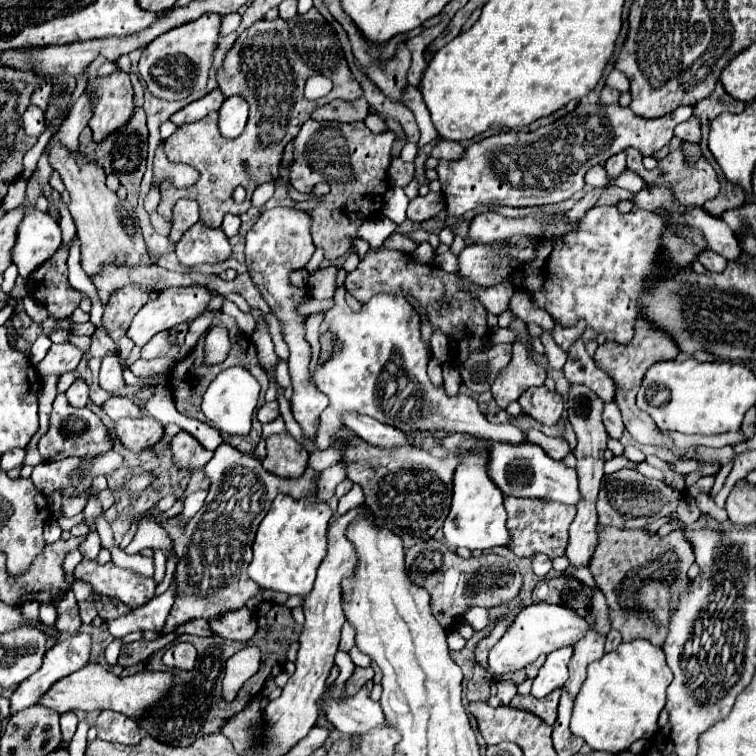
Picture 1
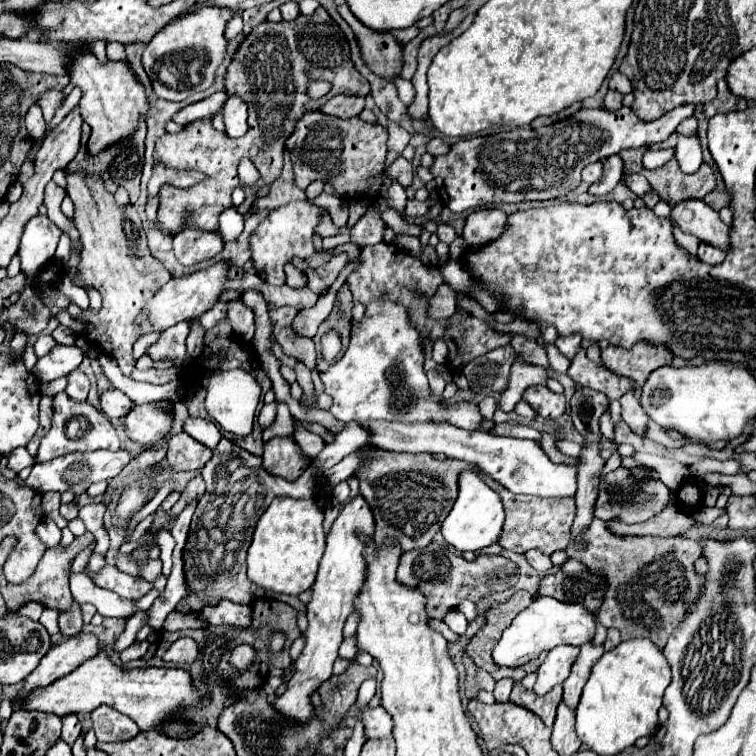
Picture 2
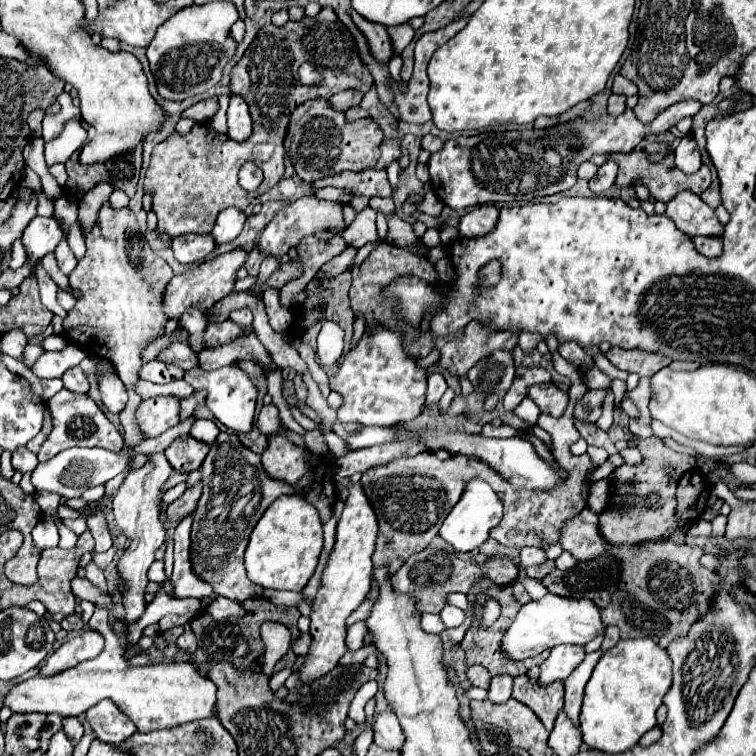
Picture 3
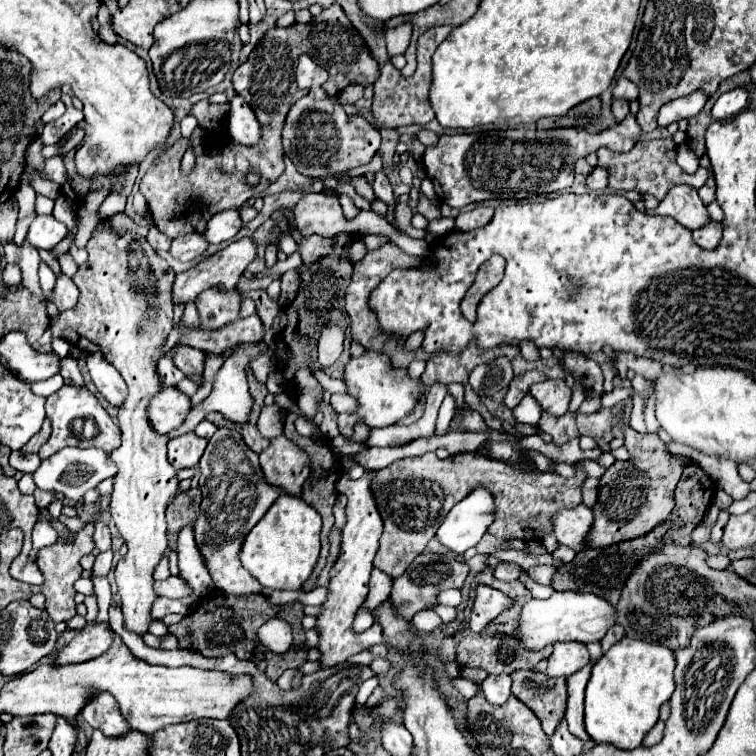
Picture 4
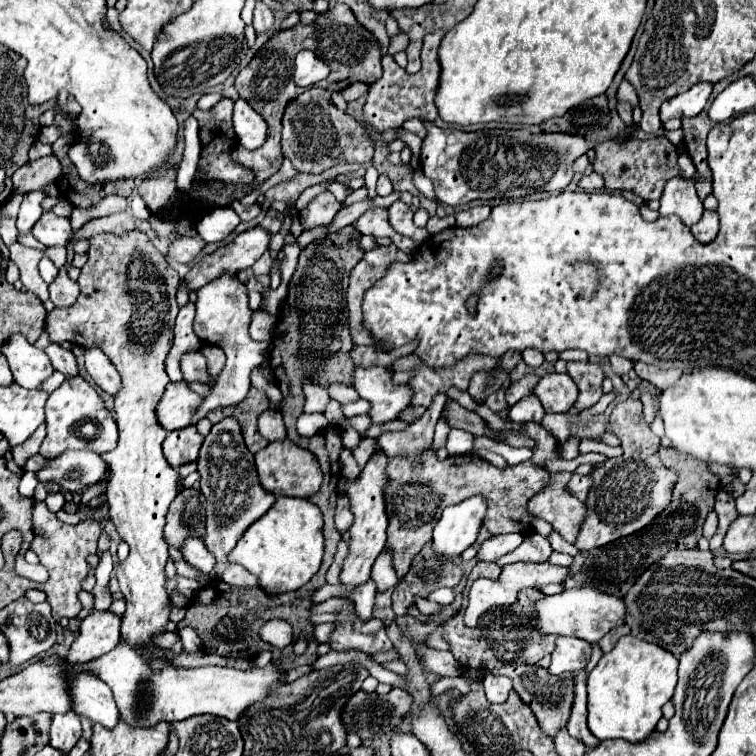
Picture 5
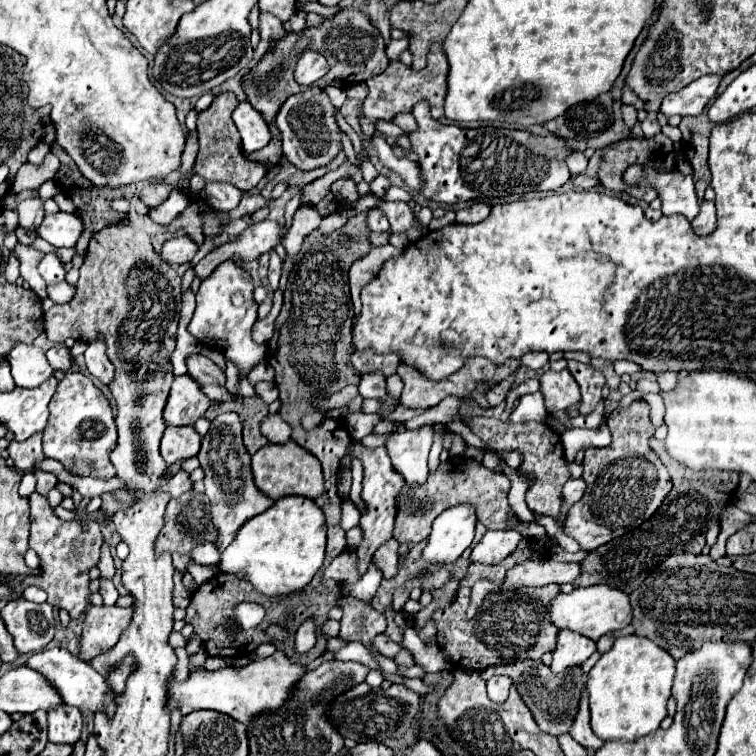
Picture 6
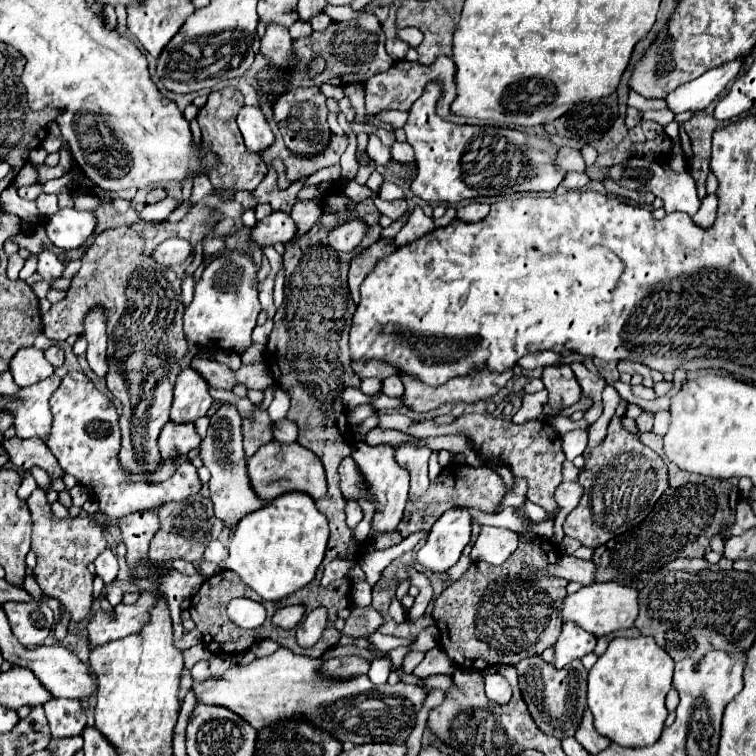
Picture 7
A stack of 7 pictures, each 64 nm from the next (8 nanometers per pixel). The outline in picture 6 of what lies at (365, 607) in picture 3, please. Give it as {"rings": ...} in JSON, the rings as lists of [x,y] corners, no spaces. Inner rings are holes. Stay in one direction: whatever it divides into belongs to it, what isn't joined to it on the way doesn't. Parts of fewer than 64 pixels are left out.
{"rings":[[[388,540],[374,556],[376,568],[382,572],[382,578],[394,578],[398,574],[398,544],[396,540]]]}

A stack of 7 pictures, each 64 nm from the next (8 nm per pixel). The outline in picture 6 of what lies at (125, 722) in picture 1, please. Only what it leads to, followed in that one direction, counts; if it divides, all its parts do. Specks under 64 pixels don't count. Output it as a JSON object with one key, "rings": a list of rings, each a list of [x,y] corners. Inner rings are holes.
{"rings":[[[44,648],[38,654],[32,654],[32,658],[28,658],[28,666],[38,670],[40,674],[44,674],[62,694],[64,702],[70,706],[76,706],[80,712],[104,712],[108,718],[114,716],[116,712],[116,702],[114,702],[114,694],[108,688],[106,680],[86,662],[78,660],[76,656],[72,656],[68,650],[64,648]]]}

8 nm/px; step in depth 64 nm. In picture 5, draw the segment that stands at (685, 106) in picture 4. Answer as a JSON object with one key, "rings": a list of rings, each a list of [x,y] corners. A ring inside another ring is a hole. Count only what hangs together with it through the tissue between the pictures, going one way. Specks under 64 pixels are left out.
{"rings":[[[708,82],[694,84],[688,92],[680,94],[680,96],[674,96],[674,98],[670,98],[670,100],[666,100],[662,104],[660,120],[666,122],[670,118],[692,118],[692,116],[698,116],[704,110],[710,92],[712,92],[712,84],[708,84]]]}

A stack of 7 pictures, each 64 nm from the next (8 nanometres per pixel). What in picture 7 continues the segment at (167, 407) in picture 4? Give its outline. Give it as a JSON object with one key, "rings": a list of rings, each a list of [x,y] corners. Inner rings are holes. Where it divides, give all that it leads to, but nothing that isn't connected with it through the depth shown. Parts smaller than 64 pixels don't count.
{"rings":[[[186,368],[176,378],[170,420],[178,424],[194,422],[200,416],[206,416],[212,402],[214,400],[208,394],[208,386],[204,384],[204,378],[196,376],[192,368]]]}

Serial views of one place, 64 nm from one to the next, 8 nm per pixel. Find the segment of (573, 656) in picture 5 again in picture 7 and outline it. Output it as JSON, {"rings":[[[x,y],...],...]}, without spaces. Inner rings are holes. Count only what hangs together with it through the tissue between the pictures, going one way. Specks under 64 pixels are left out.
{"rings":[[[564,624],[558,642],[554,644],[554,666],[564,668],[572,660],[580,660],[590,654],[594,646],[596,636],[592,636],[590,632],[582,632],[582,628],[576,628],[576,624]]]}

